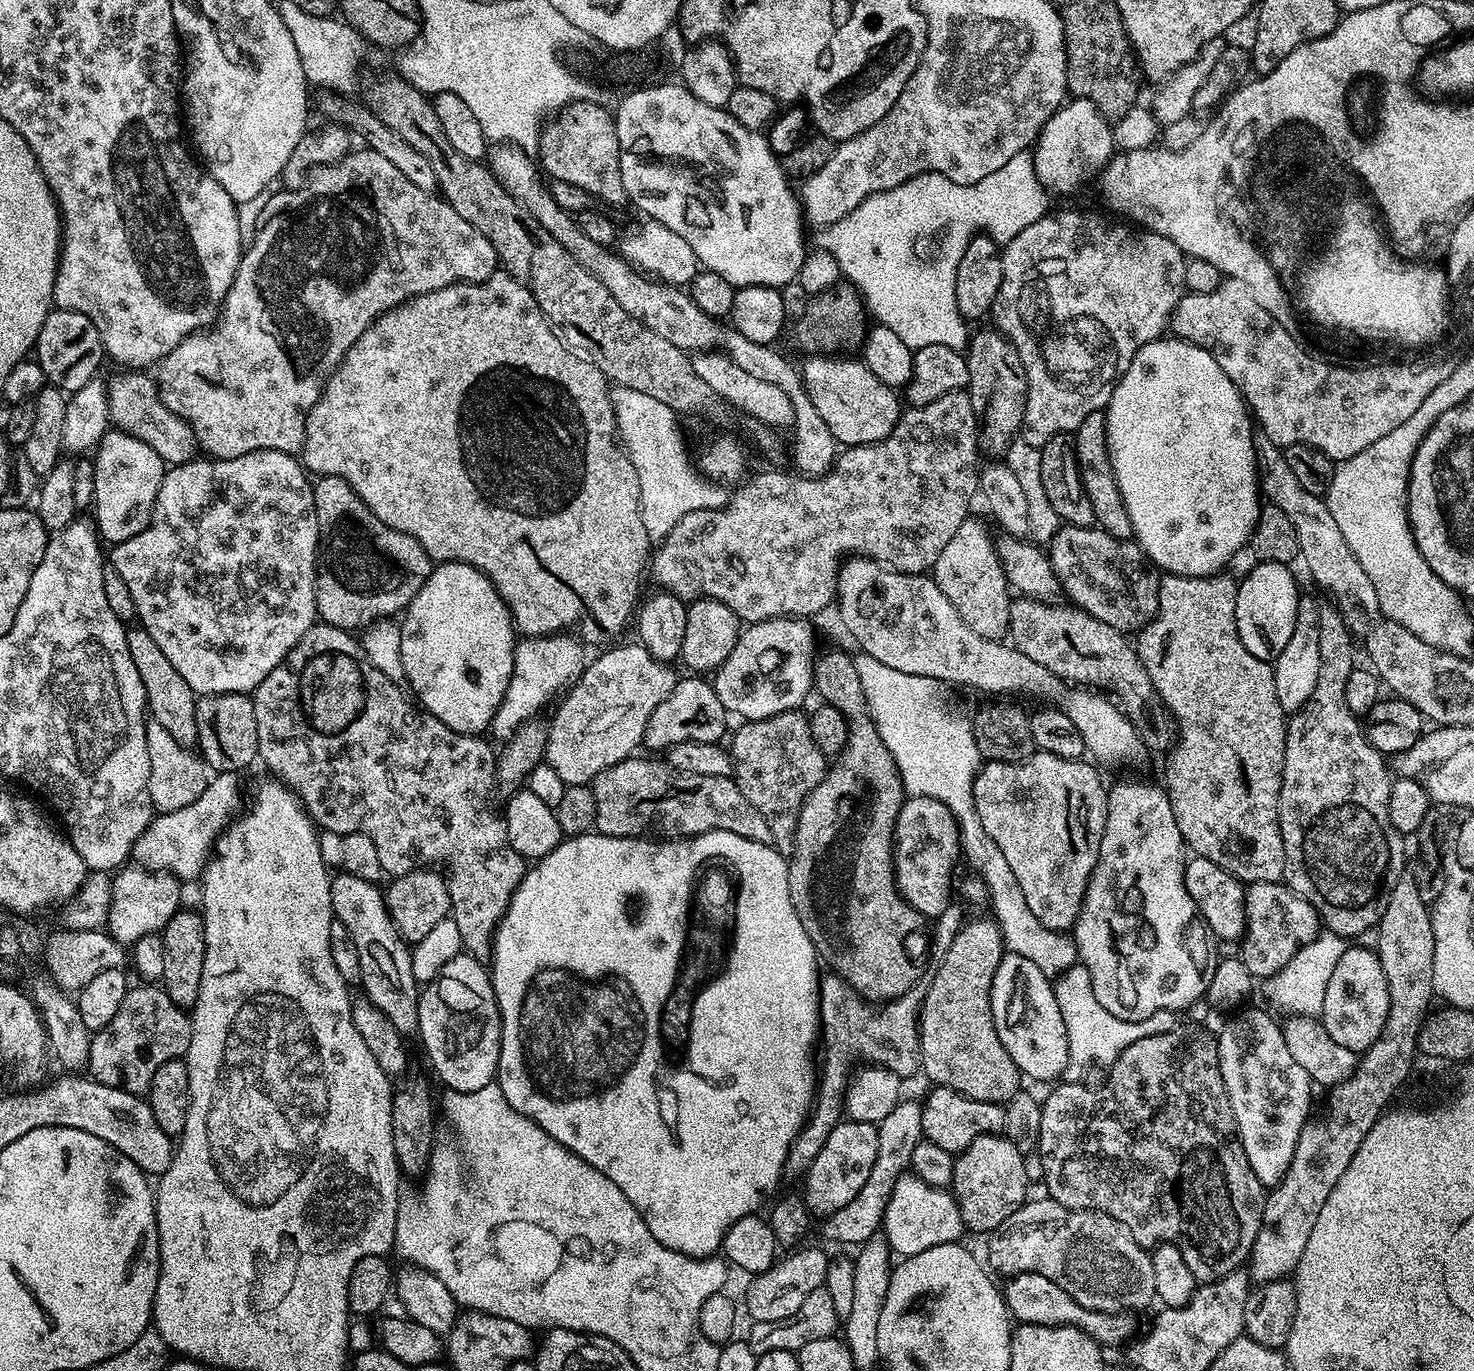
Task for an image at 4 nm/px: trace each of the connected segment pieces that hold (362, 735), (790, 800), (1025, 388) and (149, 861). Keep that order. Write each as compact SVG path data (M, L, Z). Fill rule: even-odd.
M323 622L317 623L288 651L283 662L274 670L270 670L268 677L257 686L252 705L254 706L254 718L258 722L259 759L262 761L262 764L264 760L265 766L276 775L273 777L279 783L283 784L289 792L296 793L304 811L308 813L317 829L323 830L325 828L328 832L336 832L335 835L337 837L354 834L355 832L364 832L366 838L370 838L370 842L374 842L374 846L378 846L378 858L382 861L382 870L386 870L389 877L405 876L406 873L421 866L435 865L435 860L441 860L442 863L448 864L453 872L452 878L449 882L446 882L446 887L450 894L450 902L452 903L450 918L458 926L458 931L463 940L463 951L467 955L475 957L480 963L489 963L494 953L493 940L497 929L500 928L501 921L507 915L513 896L524 880L526 871L524 857L519 856L508 844L507 823L497 813L496 817L492 812L484 812L488 808L488 795L492 792L492 784L495 785L497 783L497 753L495 751L492 753L491 746L484 741L484 738L467 736L461 732L450 730L450 726L446 726L441 720L434 718L434 714L425 712L417 707L410 699L409 693L397 681L391 680L386 674L382 674L382 670L378 670L378 666L374 666L374 662L369 660L364 652L358 652L356 658L352 660L352 662L356 662L358 676L360 676L358 696L352 690L352 666L348 666L350 660L344 660L344 658L338 662L338 682L334 682L334 692L328 690L328 682L326 684L324 682L322 684L302 684L300 680L292 682L292 672L300 672L300 666L304 662L304 650L310 648L314 652L314 648L338 648L342 644L346 646L346 644L354 643L350 642L350 638L349 640L344 638L344 631L345 629L343 628L335 628Z
M793 710L765 720L741 723L741 728L733 734L730 743L738 790L742 790L750 806L754 806L754 810L766 818L775 847L784 854L791 853L793 849L793 836L804 800L812 793L814 786L822 782L826 771L826 758L822 750L814 746L808 716L802 713Z
M999 331L980 332L971 337L966 349L969 364L969 382L966 387L969 398L972 399L972 409L978 414L978 448L985 457L1000 458L1007 453L1013 440L1021 435L1026 414L1026 402L1030 399L1028 382L1028 367L1022 362L1018 350Z
M237 772L217 773L194 803L155 815L132 847L133 861L149 871L175 876L182 882L199 879L216 841L231 823L232 818L228 816L232 812L230 804L240 798L240 778Z

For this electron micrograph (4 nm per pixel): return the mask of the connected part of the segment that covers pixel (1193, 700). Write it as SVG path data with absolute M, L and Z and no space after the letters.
M1229 574L1214 576L1174 576L1161 575L1160 593L1158 594L1158 610L1151 622L1145 624L1138 633L1138 651L1142 666L1150 674L1150 682L1160 696L1160 700L1172 713L1178 733L1170 751L1167 753L1168 765L1164 768L1163 787L1168 794L1168 801L1174 810L1174 822L1178 822L1178 830L1182 834L1185 845L1195 855L1210 858L1222 870L1236 877L1245 885L1271 884L1283 881L1284 878L1284 847L1282 846L1282 830L1278 822L1278 802L1280 801L1280 775L1284 769L1284 734L1286 731L1286 713L1278 702L1274 690L1273 665L1266 660L1254 658L1246 646L1242 646L1242 638L1238 638L1236 629L1236 585L1237 577Z

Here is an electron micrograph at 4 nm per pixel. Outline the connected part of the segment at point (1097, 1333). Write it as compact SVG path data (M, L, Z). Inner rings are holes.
M1023 1272L1011 1277L1007 1281L1008 1289L1003 1289L1004 1303L1007 1304L1009 1313L1020 1324L1058 1324L1081 1328L1089 1336L1095 1338L1101 1345L1116 1344L1131 1334L1132 1328L1128 1325L1129 1317L1124 1314L1109 1314L1107 1312L1092 1312L1089 1308L1082 1307L1062 1286L1050 1282L1042 1274Z

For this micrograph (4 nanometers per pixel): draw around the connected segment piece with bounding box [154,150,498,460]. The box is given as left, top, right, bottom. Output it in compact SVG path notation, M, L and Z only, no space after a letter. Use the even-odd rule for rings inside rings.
M353 150L338 162L324 164L315 169L310 179L298 190L293 192L276 190L277 192L273 191L263 201L263 204L265 203L264 208L262 204L263 215L265 212L272 217L265 224L263 221L259 225L256 237L251 240L240 257L236 277L222 305L219 324L215 330L201 330L186 337L181 344L174 346L174 350L170 350L168 356L159 361L160 373L155 373L154 379L159 387L162 402L171 412L191 423L197 445L203 451L205 448L208 451L205 453L209 457L229 460L263 448L299 453L304 447L306 418L318 402L322 381L339 366L344 355L350 350L350 346L354 346L354 342L362 338L364 331L376 321L381 312L387 312L389 308L405 304L413 296L420 296L424 292L437 292L457 282L480 284L497 271L496 251L494 246L490 246L482 230L474 230L474 226L470 226L470 222L466 222L466 218L462 218L462 214L458 214L458 210L450 207L447 200L441 198L436 192L427 192L414 186L414 183L410 182L389 159L382 158L382 155L371 150L363 151Z

